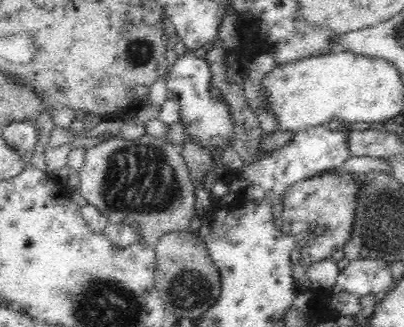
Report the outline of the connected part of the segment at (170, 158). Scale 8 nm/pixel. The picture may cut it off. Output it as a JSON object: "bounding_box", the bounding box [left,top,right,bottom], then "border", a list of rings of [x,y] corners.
{"bounding_box":[79,134,195,241],"border":[[[144,134],[136,140],[128,141],[113,136],[102,143],[89,143],[86,147],[84,166],[79,171],[79,191],[88,202],[106,215],[109,223],[140,223],[142,226],[142,241],[159,239],[169,231],[186,230],[195,215],[194,183],[184,157],[182,146],[166,143],[152,135]]]}

